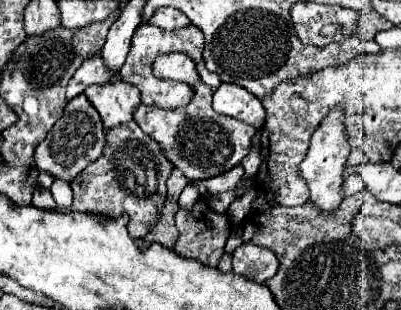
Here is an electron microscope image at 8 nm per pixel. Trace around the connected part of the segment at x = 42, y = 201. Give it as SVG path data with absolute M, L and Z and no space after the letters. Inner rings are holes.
M36 188L34 190L32 204L36 208L58 208L56 202L54 202L54 198L52 198L52 194L50 194L50 190L46 190L46 188Z

